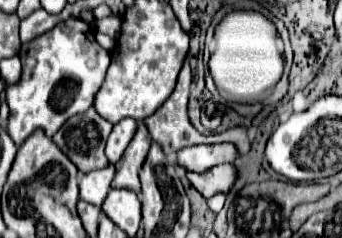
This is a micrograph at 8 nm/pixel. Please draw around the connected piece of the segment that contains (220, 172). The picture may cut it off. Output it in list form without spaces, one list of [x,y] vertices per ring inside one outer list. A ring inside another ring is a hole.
[[[222,163],[204,173],[186,173],[186,177],[206,199],[210,199],[216,193],[228,193],[232,189],[238,177],[238,169],[234,163]]]

